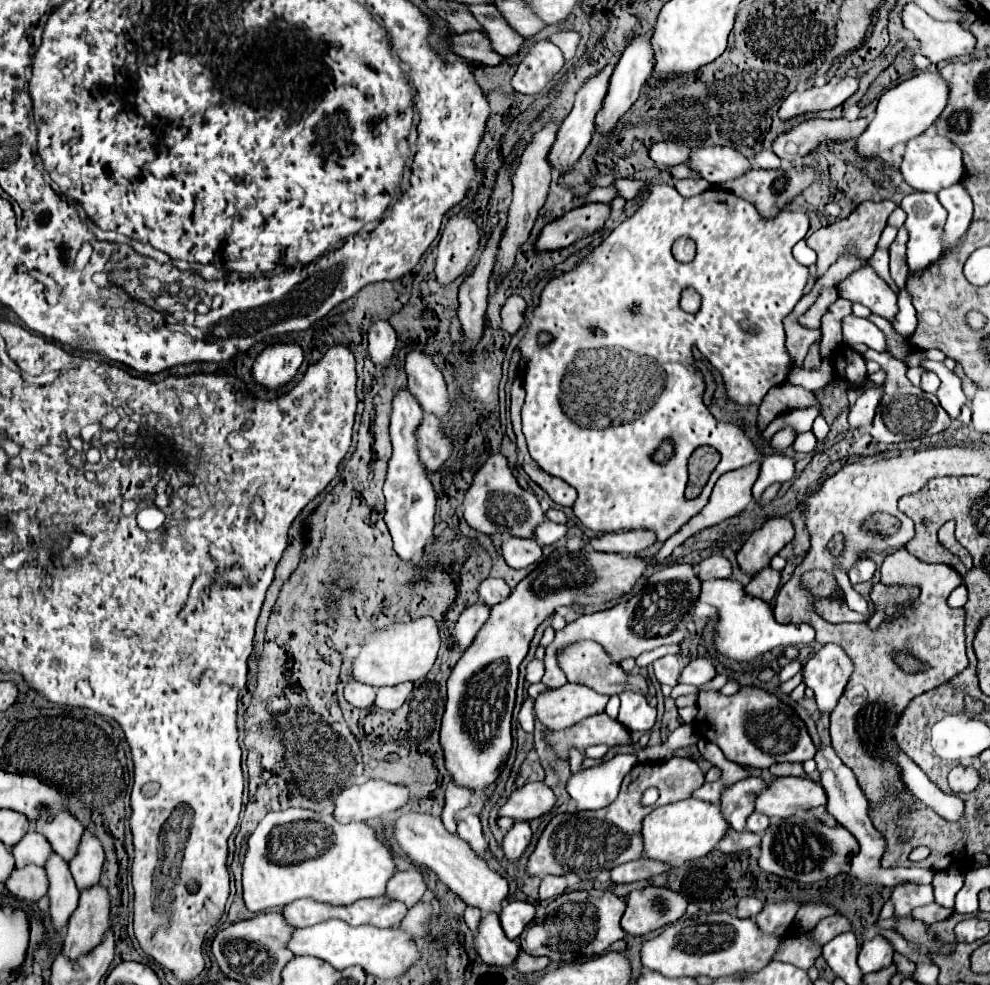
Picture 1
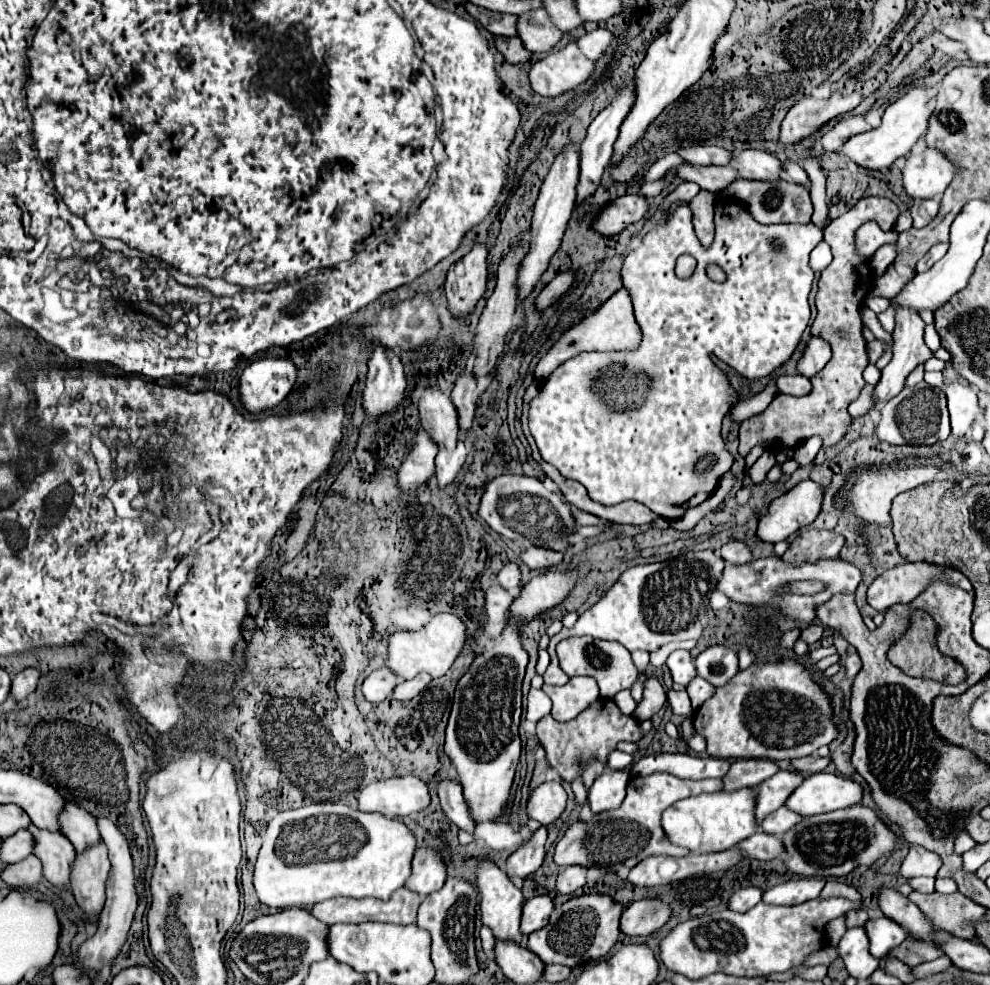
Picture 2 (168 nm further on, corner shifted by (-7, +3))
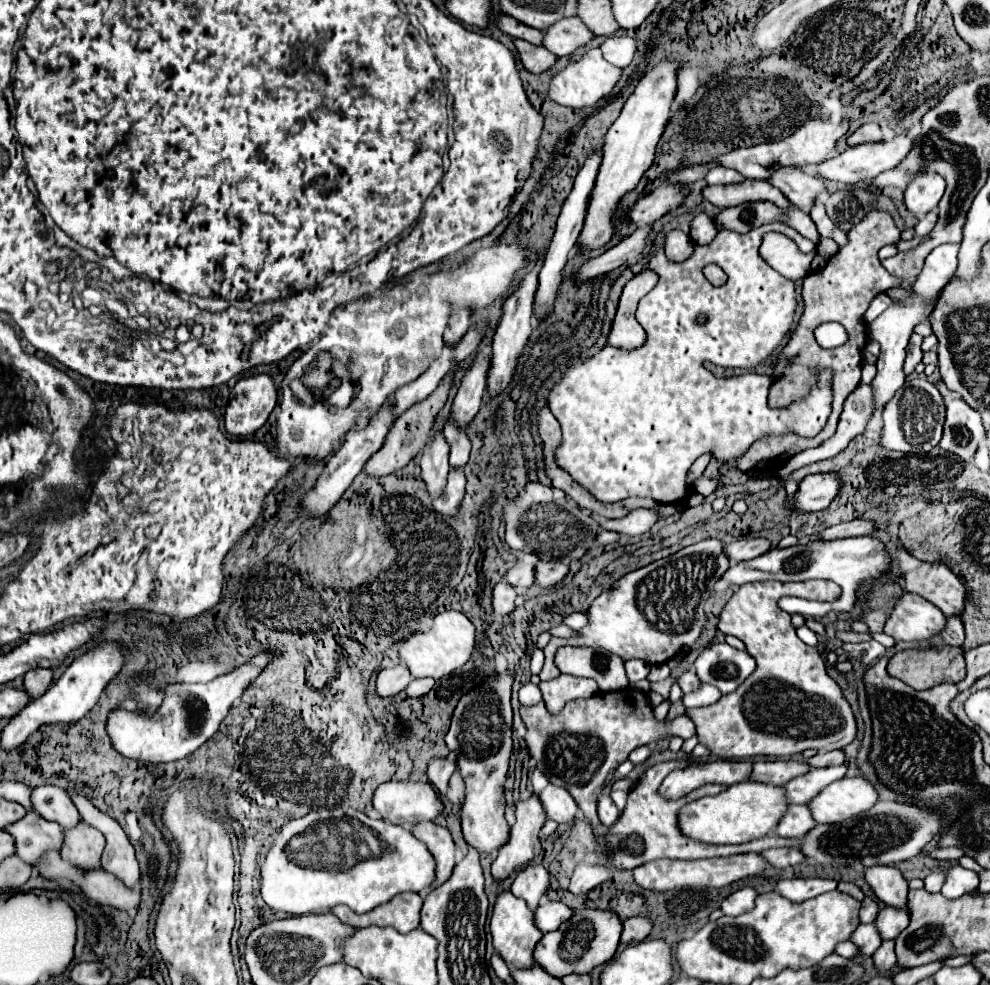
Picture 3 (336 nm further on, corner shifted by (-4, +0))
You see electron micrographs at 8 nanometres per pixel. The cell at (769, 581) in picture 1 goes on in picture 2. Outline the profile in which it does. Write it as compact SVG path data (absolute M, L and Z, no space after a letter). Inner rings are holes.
M809 529L799 533L791 541L783 559L791 563L801 563L801 561L817 561L823 557L837 557L843 543L845 543L845 537L837 531Z

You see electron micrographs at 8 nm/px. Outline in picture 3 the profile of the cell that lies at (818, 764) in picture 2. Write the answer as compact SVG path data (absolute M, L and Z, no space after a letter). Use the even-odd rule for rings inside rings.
M842 750L820 752L808 760L810 768L826 768L826 766L838 766L838 764L844 764L844 752Z

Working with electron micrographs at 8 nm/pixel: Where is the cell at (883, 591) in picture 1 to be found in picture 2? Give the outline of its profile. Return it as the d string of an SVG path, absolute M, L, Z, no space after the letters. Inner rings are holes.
M915 611L911 615L909 631L889 649L887 657L895 667L899 667L909 677L921 677L921 679L933 679L933 681L939 681L945 685L957 685L957 683L965 681L965 667L961 663L949 659L947 655L943 655L937 649L937 633L939 633L939 627L927 613Z

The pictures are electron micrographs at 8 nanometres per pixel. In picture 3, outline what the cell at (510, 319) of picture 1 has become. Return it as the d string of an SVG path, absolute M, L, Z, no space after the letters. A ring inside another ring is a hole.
M650 226L638 228L632 236L624 238L620 244L616 244L616 246L610 248L610 250L606 250L602 256L586 260L586 262L576 270L576 278L578 278L580 282L584 282L584 280L596 278L596 276L600 276L600 274L606 274L606 272L610 272L610 270L614 270L614 268L618 268L618 266L624 266L624 264L634 262L634 260L642 254L642 250L644 250L648 232L650 232Z

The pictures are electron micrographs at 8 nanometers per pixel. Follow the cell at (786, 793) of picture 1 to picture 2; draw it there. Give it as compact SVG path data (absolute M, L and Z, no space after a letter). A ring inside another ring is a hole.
M821 771L809 775L793 791L785 805L803 817L809 817L857 805L861 803L861 799L863 799L861 783L849 777Z

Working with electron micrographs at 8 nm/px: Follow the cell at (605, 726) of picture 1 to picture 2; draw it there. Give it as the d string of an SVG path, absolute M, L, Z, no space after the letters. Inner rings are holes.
M599 697L599 701L589 705L583 713L567 723L559 723L551 715L539 719L537 737L547 753L549 767L553 767L563 781L573 783L573 779L581 779L585 789L589 789L601 775L601 763L605 765L609 753L617 749L617 743L639 741L643 737L643 731L639 721L633 715L623 715L613 699Z

